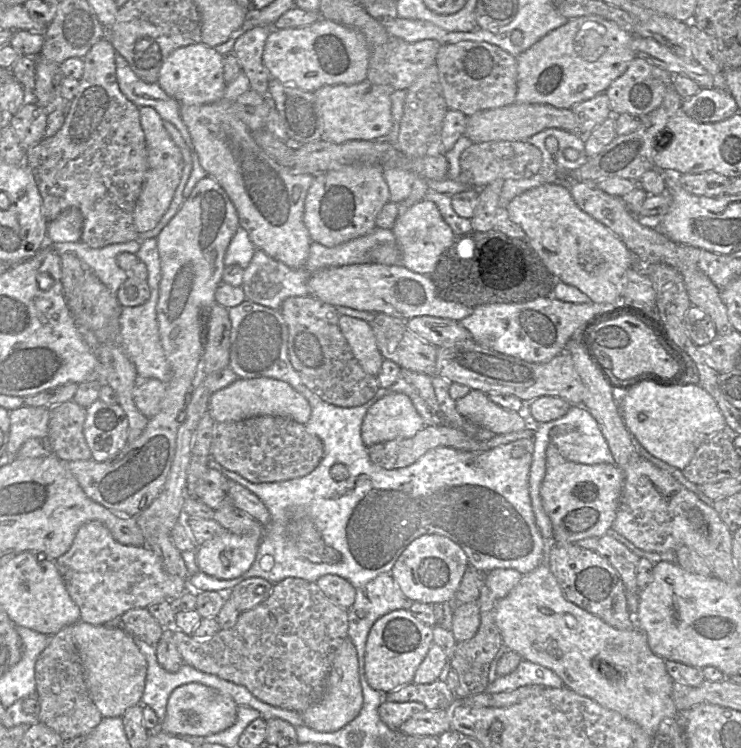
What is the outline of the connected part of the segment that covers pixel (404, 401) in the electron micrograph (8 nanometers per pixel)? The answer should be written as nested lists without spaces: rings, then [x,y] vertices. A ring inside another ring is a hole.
[[[391,393],[376,401],[367,411],[361,438],[370,447],[374,444],[411,438],[425,427],[411,399],[403,393]]]

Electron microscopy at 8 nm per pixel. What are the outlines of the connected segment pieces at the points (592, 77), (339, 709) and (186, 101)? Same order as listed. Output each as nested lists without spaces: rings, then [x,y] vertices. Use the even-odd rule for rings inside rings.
[[[597,15],[569,19],[516,57],[517,93],[514,103],[550,104],[557,108],[571,108],[602,92],[621,76],[636,57],[632,41],[636,35],[622,29],[615,22]]]
[[[345,638],[333,653],[328,684],[322,699],[301,713],[304,725],[319,732],[335,732],[351,722],[360,713],[363,694],[359,680],[358,658],[355,646]]]
[[[197,43],[178,48],[165,60],[157,84],[181,105],[211,104],[222,99],[226,83],[223,79],[224,56],[214,48]]]

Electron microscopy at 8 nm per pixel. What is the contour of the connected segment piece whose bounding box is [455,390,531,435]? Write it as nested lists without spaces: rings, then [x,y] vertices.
[[[470,390],[464,397],[455,401],[457,412],[469,423],[486,429],[495,435],[518,432],[531,426],[523,413],[507,410],[479,390]]]

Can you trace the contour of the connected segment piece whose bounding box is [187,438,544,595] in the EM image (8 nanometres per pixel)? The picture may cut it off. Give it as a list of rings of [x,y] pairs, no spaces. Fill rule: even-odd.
[[[519,439],[513,442],[510,442],[505,445],[499,445],[496,448],[493,448],[488,451],[483,452],[471,452],[471,451],[462,451],[458,449],[454,449],[451,447],[436,447],[428,452],[426,452],[423,456],[421,456],[417,461],[412,463],[409,466],[404,468],[398,468],[393,470],[386,470],[379,468],[379,471],[371,472],[362,472],[361,467],[369,467],[368,463],[365,463],[365,455],[363,458],[359,458],[359,460],[346,460],[346,462],[341,462],[341,464],[345,465],[348,469],[349,476],[347,479],[342,481],[334,480],[329,472],[328,481],[323,482],[321,486],[319,486],[322,495],[315,495],[313,499],[311,499],[311,504],[309,504],[308,516],[312,519],[315,527],[320,533],[324,543],[337,550],[341,554],[341,560],[336,564],[327,564],[327,563],[312,563],[303,556],[300,555],[296,545],[289,538],[286,533],[286,528],[281,525],[280,522],[270,522],[264,526],[264,533],[259,544],[255,560],[251,567],[242,575],[234,579],[217,579],[212,576],[205,574],[202,571],[197,572],[194,575],[191,575],[187,580],[189,583],[189,590],[193,590],[196,593],[203,591],[217,591],[223,595],[228,593],[233,587],[242,581],[259,577],[267,580],[271,584],[276,584],[286,578],[294,577],[306,580],[308,582],[315,583],[320,577],[324,575],[336,575],[341,578],[347,580],[355,589],[362,588],[368,582],[376,578],[378,575],[383,573],[390,573],[393,565],[397,561],[398,557],[405,550],[405,548],[416,538],[423,535],[440,535],[444,536],[454,543],[456,543],[466,554],[469,566],[472,566],[479,572],[488,573],[494,569],[504,568],[504,569],[514,569],[520,572],[522,575],[527,574],[534,570],[543,560],[544,558],[544,541],[542,535],[536,525],[535,515],[531,506],[531,498],[529,493],[529,473],[530,467],[532,463],[532,453],[534,449],[533,439]],[[515,447],[522,447],[525,449],[525,453],[521,457],[513,457],[512,451]]]

